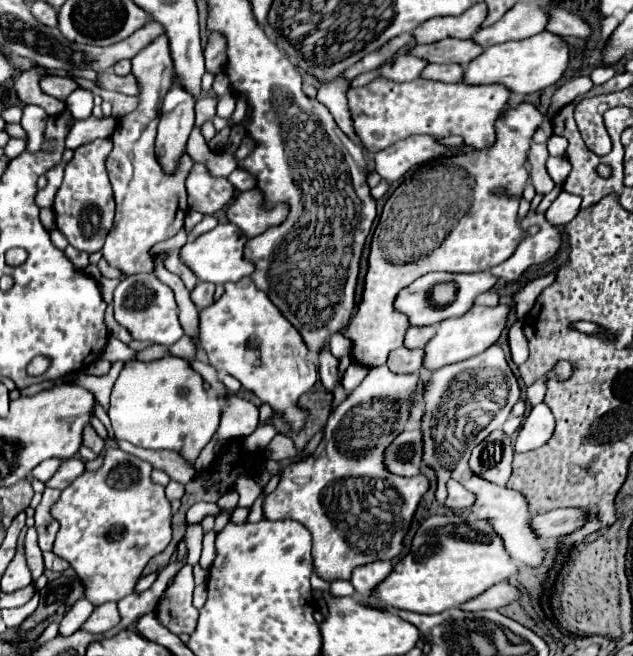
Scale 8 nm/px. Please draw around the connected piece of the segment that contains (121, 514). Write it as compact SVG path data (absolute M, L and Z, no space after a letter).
M117 446L107 448L105 464L95 472L83 472L69 488L61 492L59 502L51 508L51 514L61 524L53 552L71 564L87 588L85 598L95 606L117 602L133 594L133 588L149 558L163 552L171 542L171 502L165 496L165 488L151 480L151 470L153 466L149 462L131 456Z

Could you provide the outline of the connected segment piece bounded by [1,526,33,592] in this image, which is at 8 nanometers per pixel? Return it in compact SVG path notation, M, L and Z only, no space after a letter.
M27 526L20 532L15 556L11 560L11 564L7 566L5 574L3 574L3 580L1 580L1 590L3 592L15 592L15 590L21 590L21 588L29 586L33 582L31 570L29 570L27 560L25 560L24 541L26 532Z

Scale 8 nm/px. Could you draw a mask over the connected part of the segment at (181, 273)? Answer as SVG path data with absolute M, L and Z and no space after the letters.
M171 250L171 252L167 254L167 258L165 258L165 268L167 268L169 272L177 274L177 276L185 282L185 286L187 286L189 290L195 288L197 276L183 264L183 260L179 260L179 250Z

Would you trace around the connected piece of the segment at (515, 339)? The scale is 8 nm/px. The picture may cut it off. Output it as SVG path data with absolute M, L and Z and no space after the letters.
M515 322L509 330L509 346L511 346L511 356L513 356L513 362L519 366L523 364L527 358L529 358L529 344L527 344L527 338L523 334L523 322Z

